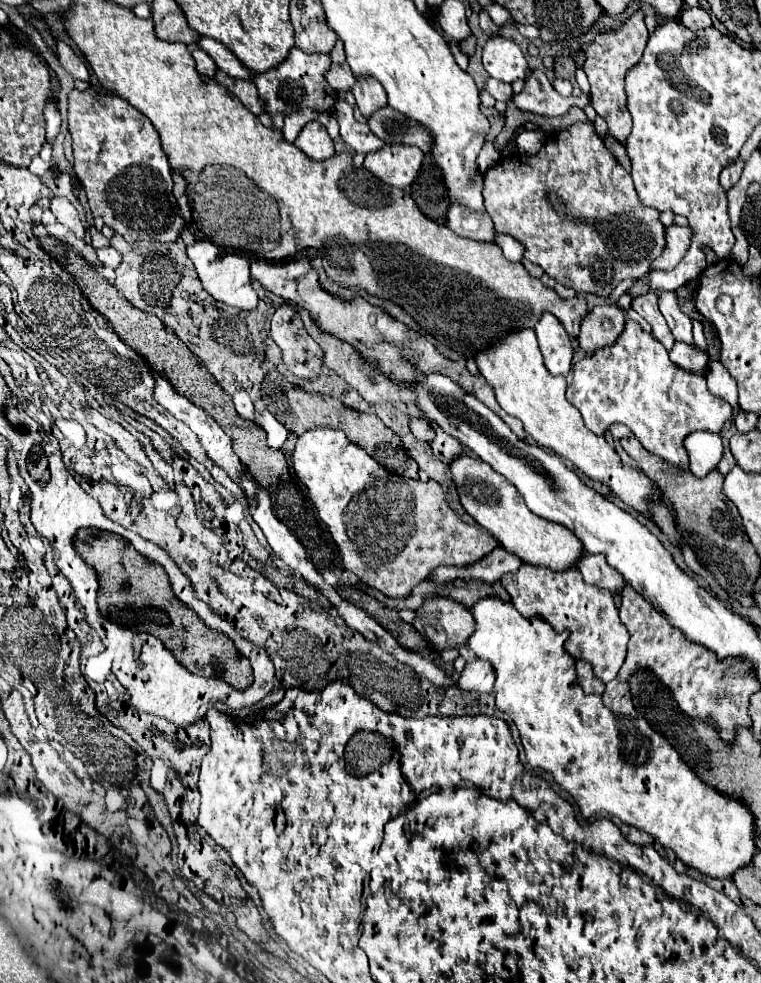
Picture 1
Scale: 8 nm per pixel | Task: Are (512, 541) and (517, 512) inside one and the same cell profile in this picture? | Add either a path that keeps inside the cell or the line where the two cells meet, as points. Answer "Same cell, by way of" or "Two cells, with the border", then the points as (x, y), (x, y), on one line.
Same cell, by way of (512, 523)

